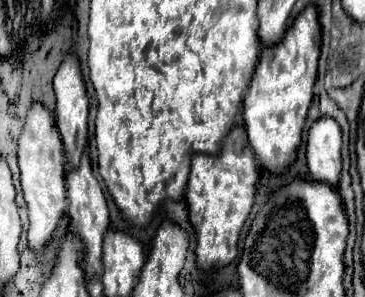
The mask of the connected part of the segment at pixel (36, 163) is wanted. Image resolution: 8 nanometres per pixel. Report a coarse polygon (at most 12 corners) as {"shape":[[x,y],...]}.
{"shape":[[34,102],[18,138],[30,212],[42,250],[64,216],[64,146],[54,112]]}

